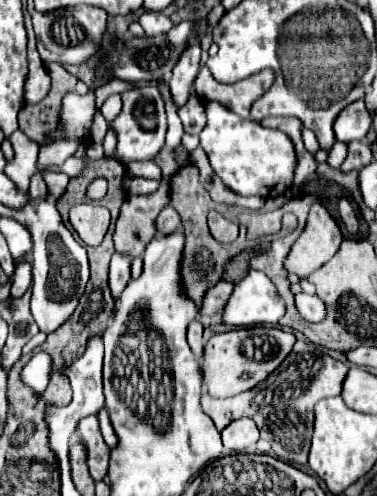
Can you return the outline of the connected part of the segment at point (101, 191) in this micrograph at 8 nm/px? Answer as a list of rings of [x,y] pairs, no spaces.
[[[95,179],[91,185],[89,185],[89,189],[87,189],[87,195],[91,197],[91,199],[103,199],[105,197],[105,193],[107,193],[107,181],[105,179]]]

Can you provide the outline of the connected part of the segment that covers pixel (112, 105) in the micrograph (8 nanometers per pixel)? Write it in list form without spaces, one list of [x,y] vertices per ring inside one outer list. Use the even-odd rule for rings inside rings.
[[[109,95],[101,107],[103,117],[111,123],[119,115],[119,111],[121,111],[121,95]]]

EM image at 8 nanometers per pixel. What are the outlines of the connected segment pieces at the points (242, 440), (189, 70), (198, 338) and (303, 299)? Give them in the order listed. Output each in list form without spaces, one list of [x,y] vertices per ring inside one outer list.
[[[239,417],[231,421],[223,431],[221,431],[223,447],[227,451],[245,451],[251,453],[255,443],[259,441],[259,429],[253,419],[249,417]]]
[[[197,35],[189,39],[187,49],[181,53],[177,65],[173,67],[173,77],[169,81],[169,89],[177,107],[189,99],[189,91],[201,67],[199,61],[201,61],[201,37]]]
[[[193,321],[193,323],[189,325],[189,331],[187,331],[187,341],[189,341],[189,345],[191,345],[193,355],[201,361],[205,343],[203,343],[203,325],[201,325],[199,321]]]
[[[299,293],[299,295],[295,295],[295,305],[305,321],[317,323],[317,321],[323,321],[327,317],[327,307],[317,295]]]

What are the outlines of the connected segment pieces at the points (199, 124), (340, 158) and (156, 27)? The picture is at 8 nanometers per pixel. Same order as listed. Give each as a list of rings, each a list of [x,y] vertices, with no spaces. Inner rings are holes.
[[[193,95],[185,105],[179,107],[179,117],[183,121],[183,129],[185,133],[191,133],[191,135],[199,135],[201,129],[205,127],[205,109],[203,109],[203,101]]]
[[[335,141],[335,145],[329,151],[329,159],[327,159],[329,165],[331,167],[341,167],[345,157],[347,157],[347,145],[343,141]]]
[[[147,11],[139,17],[141,27],[145,29],[147,35],[163,35],[173,27],[173,21],[163,15],[163,13],[155,13],[155,11]]]

